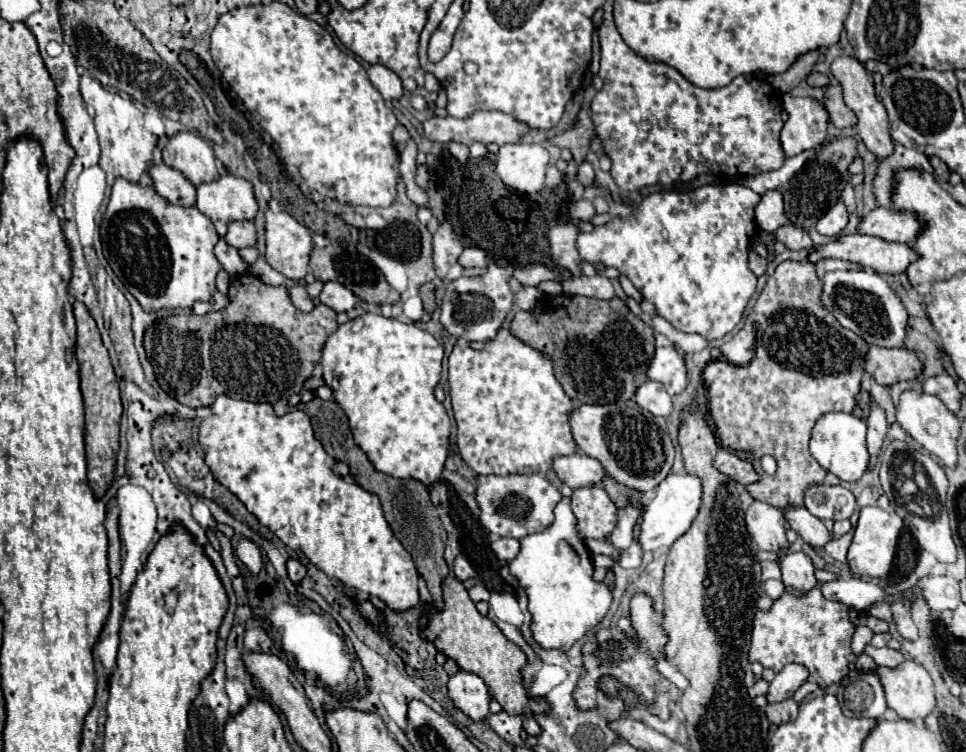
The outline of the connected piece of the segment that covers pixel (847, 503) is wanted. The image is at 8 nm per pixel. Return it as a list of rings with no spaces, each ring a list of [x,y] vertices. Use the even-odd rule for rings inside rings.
[[[812,486],[804,496],[806,508],[820,520],[848,520],[856,508],[856,500],[844,486]]]

